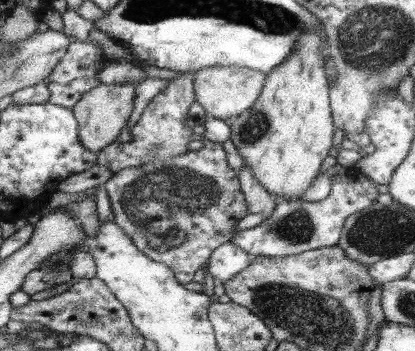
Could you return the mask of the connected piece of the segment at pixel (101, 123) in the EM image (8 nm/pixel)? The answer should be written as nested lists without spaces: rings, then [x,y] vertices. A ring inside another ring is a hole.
[[[132,82],[124,84],[101,84],[84,93],[72,107],[72,112],[79,122],[79,136],[83,145],[92,153],[98,154],[110,143],[116,142],[122,128],[126,128],[132,108],[134,108],[135,86]]]

